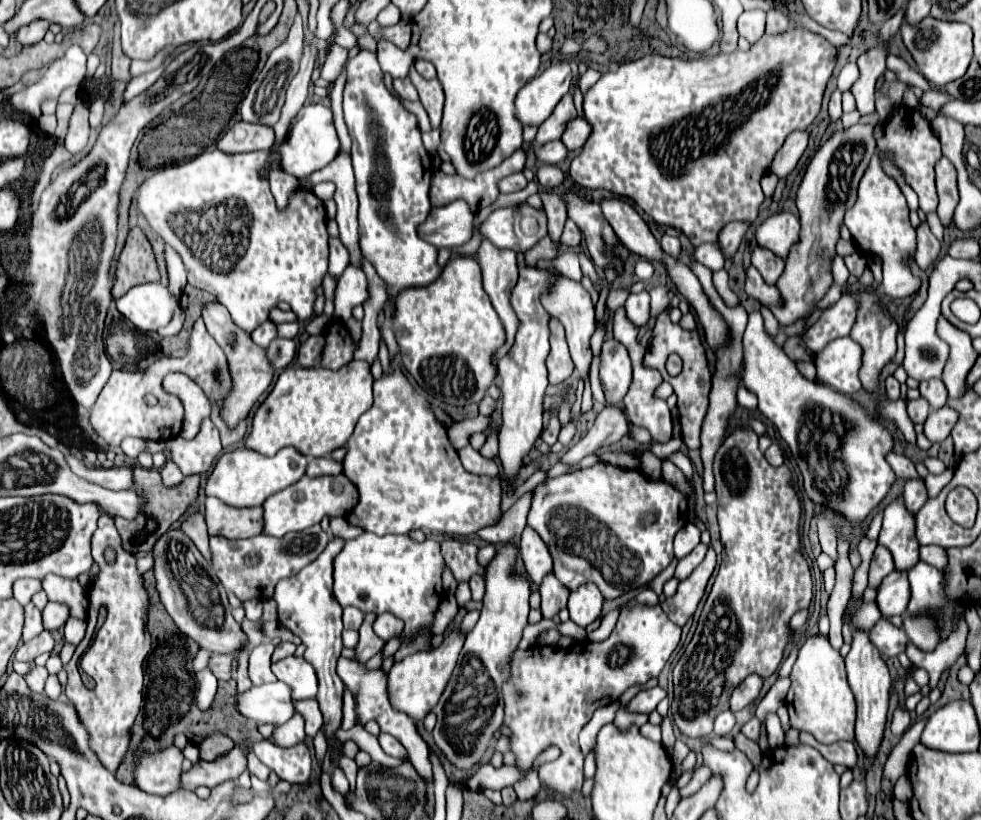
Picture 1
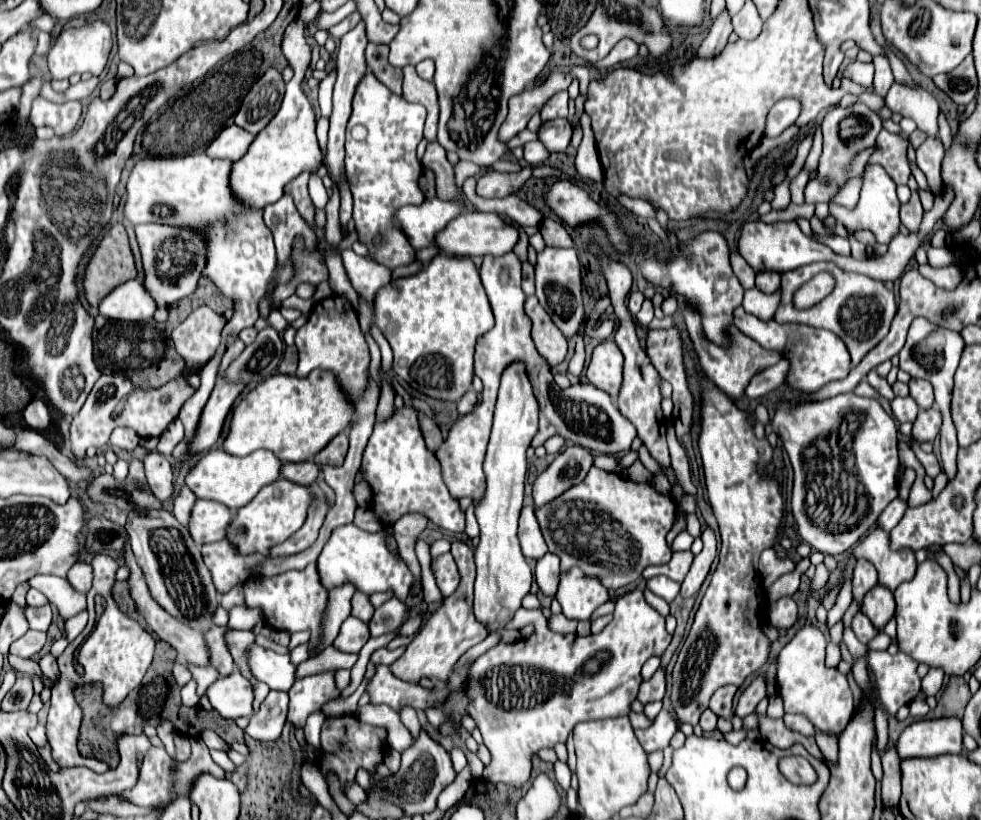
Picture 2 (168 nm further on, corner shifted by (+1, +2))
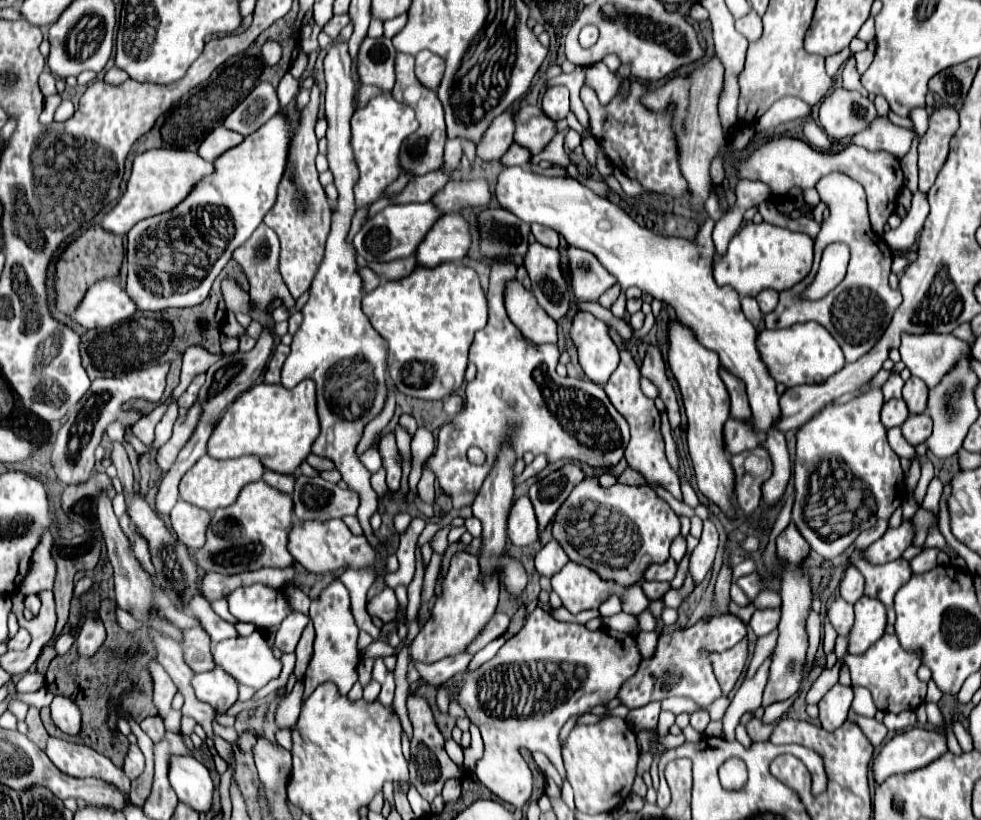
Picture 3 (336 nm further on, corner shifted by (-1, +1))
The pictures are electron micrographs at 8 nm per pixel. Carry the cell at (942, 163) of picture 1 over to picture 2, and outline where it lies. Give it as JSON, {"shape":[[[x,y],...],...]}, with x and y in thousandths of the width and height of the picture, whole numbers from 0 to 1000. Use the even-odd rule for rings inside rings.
{"shape":[[[945,170],[935,182],[935,204],[945,213],[945,221],[953,235],[961,230],[961,216],[959,216],[959,199],[961,199],[963,184],[957,170]]]}

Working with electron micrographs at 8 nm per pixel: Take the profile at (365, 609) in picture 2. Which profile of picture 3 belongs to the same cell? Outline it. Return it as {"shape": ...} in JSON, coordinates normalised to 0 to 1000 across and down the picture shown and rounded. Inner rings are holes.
{"shape":[[[392,715],[392,720],[390,720],[388,724],[384,724],[384,727],[376,734],[374,746],[376,746],[378,751],[386,751],[390,759],[394,759],[394,756],[399,756],[399,754],[405,754],[407,749],[413,751],[413,744],[407,739],[407,734],[405,734],[405,729],[403,729],[403,722],[401,722],[397,715]]]}

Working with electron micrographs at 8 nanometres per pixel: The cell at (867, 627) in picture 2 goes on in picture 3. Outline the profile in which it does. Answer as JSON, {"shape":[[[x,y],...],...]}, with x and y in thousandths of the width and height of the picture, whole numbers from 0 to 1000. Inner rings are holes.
{"shape":[[[851,729],[847,734],[847,739],[843,741],[843,754],[847,759],[847,763],[853,768],[853,773],[863,776],[863,768],[867,768],[867,759],[870,754],[870,739],[859,734],[859,729]]]}

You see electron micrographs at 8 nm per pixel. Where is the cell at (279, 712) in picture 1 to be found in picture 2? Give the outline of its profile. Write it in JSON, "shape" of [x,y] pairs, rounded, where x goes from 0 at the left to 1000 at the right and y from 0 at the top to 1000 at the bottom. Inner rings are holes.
{"shape":[[[242,818],[233,826],[225,826],[223,830],[219,830],[209,848],[213,850],[215,860],[223,867],[223,872],[229,877],[258,872],[258,835]]]}

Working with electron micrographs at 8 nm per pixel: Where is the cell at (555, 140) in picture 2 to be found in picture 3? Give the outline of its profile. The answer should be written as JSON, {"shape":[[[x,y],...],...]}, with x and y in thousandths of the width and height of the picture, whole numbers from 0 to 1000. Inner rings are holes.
{"shape":[[[531,129],[525,139],[525,163],[523,171],[537,180],[541,190],[549,188],[560,171],[566,166],[566,149],[554,139],[547,129]]]}

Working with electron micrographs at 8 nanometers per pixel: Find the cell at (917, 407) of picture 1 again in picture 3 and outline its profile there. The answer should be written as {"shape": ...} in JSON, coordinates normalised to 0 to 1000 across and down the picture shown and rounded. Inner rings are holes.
{"shape":[[[916,485],[916,488],[906,488],[900,493],[900,500],[898,500],[898,517],[902,522],[910,522],[910,520],[918,520],[920,517],[920,510],[927,507],[927,500],[925,500],[925,493]]]}

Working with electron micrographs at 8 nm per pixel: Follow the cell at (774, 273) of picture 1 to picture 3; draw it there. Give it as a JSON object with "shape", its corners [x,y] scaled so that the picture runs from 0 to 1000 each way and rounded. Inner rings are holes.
{"shape":[[[778,354],[778,359],[774,359],[774,363],[772,363],[778,383],[788,380],[792,373],[792,366],[794,366],[794,359],[790,359],[790,354]]]}

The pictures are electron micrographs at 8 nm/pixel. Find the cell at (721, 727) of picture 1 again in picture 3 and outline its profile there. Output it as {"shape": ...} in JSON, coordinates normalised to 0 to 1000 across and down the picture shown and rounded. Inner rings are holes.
{"shape":[[[713,866],[713,868],[706,868],[704,871],[704,885],[710,890],[710,893],[717,893],[723,883],[723,871],[719,866]]]}

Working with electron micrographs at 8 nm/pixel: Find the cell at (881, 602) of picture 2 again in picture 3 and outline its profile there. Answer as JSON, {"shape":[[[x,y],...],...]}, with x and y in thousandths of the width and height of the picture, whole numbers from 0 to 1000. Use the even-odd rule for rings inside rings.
{"shape":[[[876,729],[872,737],[872,761],[863,776],[865,798],[882,798],[902,773],[902,739],[892,729]]]}

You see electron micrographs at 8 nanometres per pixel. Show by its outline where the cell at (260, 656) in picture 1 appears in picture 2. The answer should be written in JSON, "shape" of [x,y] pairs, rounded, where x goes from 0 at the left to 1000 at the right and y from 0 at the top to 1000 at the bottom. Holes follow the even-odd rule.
{"shape":[[[235,770],[231,774],[231,782],[233,782],[233,794],[240,804],[244,821],[248,821],[260,835],[260,826],[256,823],[256,816],[252,809],[252,791],[260,784],[260,774],[256,770]]]}

